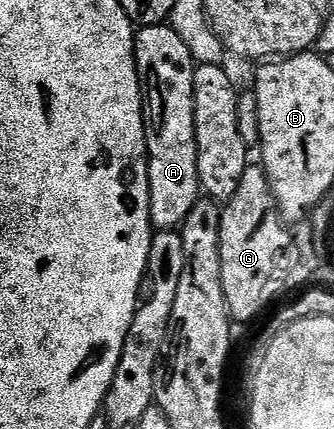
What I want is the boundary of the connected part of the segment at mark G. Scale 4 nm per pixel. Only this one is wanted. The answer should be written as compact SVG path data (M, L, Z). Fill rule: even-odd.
M248 166L240 178L240 186L236 186L236 194L225 201L220 222L220 282L224 286L226 311L235 325L246 324L261 314L262 307L267 303L263 297L264 286L276 276L278 264L280 268L280 261L291 244L291 229L280 215L278 205L274 203L266 171L261 166Z

